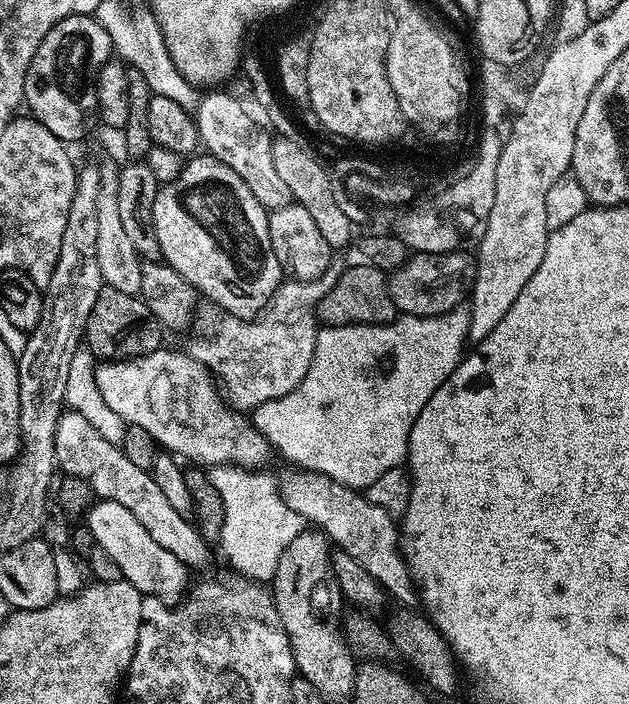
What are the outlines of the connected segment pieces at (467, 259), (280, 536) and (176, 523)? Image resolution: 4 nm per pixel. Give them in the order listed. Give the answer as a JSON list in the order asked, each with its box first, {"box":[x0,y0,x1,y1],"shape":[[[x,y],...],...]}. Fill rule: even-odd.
[{"box":[388,251,476,316],"shape":[[[467,251],[432,254],[418,252],[388,276],[388,289],[397,309],[405,316],[440,316],[461,307],[476,277],[476,261]]]},{"box":[206,464,294,582],"shape":[[[217,464],[207,469],[206,475],[222,498],[224,517],[218,544],[224,547],[225,558],[240,571],[237,573],[241,577],[270,582],[282,550],[286,550],[292,541],[294,513],[284,504],[277,477],[259,476],[258,473],[242,469],[237,464]]]},{"box":[54,410,209,569],"shape":[[[71,410],[61,411],[54,430],[54,454],[56,468],[69,476],[80,476],[92,487],[93,493],[101,500],[113,500],[126,506],[142,526],[146,526],[150,538],[165,550],[170,550],[189,569],[204,568],[208,564],[209,541],[200,534],[200,529],[185,513],[170,506],[166,494],[162,494],[158,482],[154,482],[151,471],[139,463],[126,458],[121,445],[106,442],[82,414]]]}]

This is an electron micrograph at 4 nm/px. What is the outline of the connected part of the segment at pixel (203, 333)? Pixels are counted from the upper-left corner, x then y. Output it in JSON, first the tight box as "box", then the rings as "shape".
{"box":[186,266,341,413],"shape":[[[333,266],[326,270],[317,280],[293,280],[285,279],[274,290],[268,303],[261,309],[258,316],[250,320],[243,320],[237,316],[216,314],[220,316],[208,316],[196,324],[196,333],[188,340],[186,351],[193,356],[199,364],[203,364],[213,377],[218,381],[227,403],[231,407],[245,413],[251,413],[262,406],[262,402],[277,400],[286,394],[290,394],[302,382],[302,378],[310,370],[310,362],[314,358],[314,346],[316,345],[316,333],[318,321],[316,319],[316,307],[318,302],[334,286],[334,282],[340,277],[341,269]]]}

